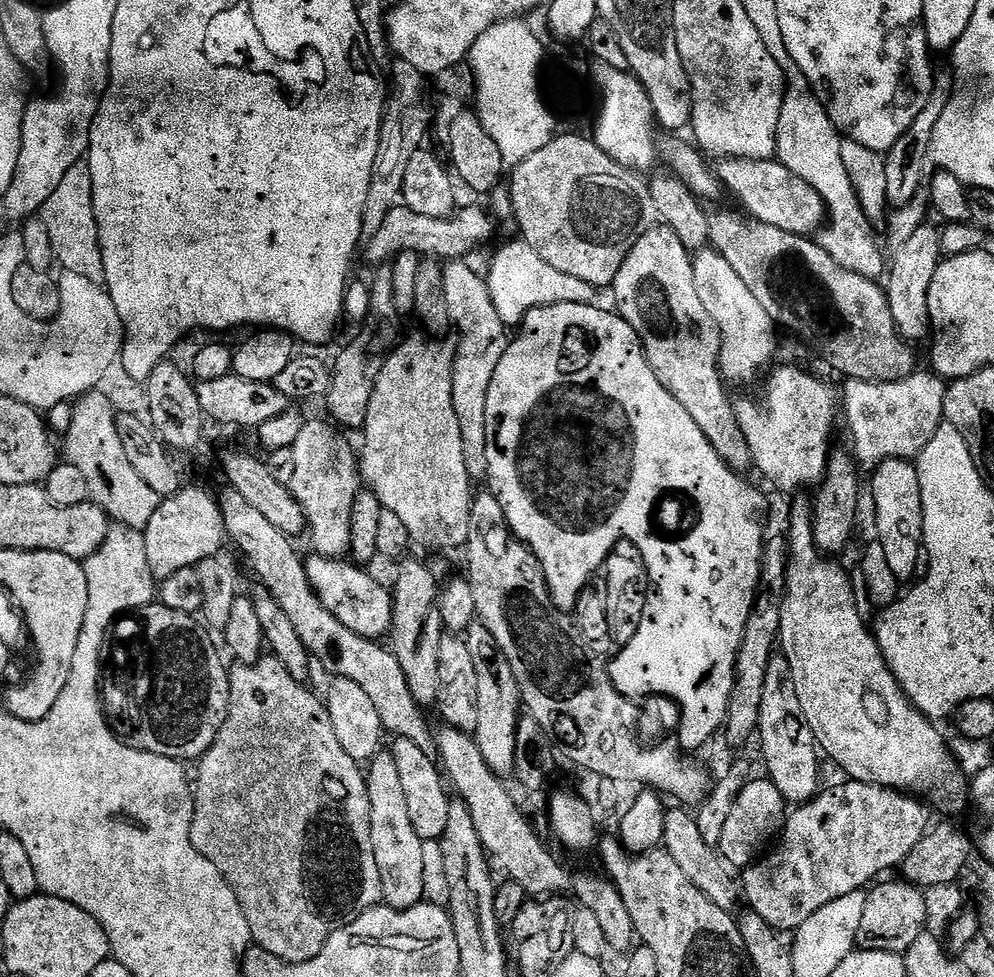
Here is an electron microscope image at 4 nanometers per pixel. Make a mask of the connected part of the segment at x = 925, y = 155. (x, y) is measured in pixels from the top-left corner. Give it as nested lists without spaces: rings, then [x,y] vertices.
[[[937,71],[932,82],[930,98],[926,102],[926,106],[922,106],[918,118],[914,118],[914,126],[910,126],[910,130],[906,130],[906,134],[884,156],[886,162],[886,198],[893,209],[905,208],[907,204],[913,203],[919,197],[916,195],[919,192],[921,195],[922,189],[925,187],[926,177],[929,175],[928,168],[930,169],[934,126],[938,126],[938,118],[942,118],[942,114],[948,109],[953,87],[953,73],[951,71]]]

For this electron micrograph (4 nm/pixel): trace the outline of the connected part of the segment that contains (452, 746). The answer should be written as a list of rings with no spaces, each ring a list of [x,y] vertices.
[[[444,726],[441,729],[436,736],[435,759],[454,792],[456,787],[455,795],[466,802],[485,852],[498,868],[500,863],[501,870],[505,872],[503,875],[518,882],[518,886],[522,886],[530,898],[556,898],[564,894],[567,888],[569,891],[574,884],[573,873],[568,873],[556,861],[555,854],[536,837],[535,830],[520,813],[515,798],[508,793],[504,785],[507,783],[493,774],[486,758],[482,758],[482,750],[478,750],[475,739],[457,728]]]

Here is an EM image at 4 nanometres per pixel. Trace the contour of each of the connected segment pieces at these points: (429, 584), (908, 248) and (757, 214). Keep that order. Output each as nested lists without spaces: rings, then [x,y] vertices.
[[[408,558],[399,565],[400,573],[396,576],[396,588],[391,589],[392,593],[392,630],[390,633],[390,651],[393,652],[398,658],[398,666],[402,666],[402,674],[406,674],[406,686],[410,686],[410,694],[414,694],[416,703],[421,706],[435,705],[438,698],[438,646],[442,646],[442,638],[446,634],[446,629],[442,618],[440,617],[440,588],[438,587],[438,581],[435,574],[432,572],[431,567],[427,563],[419,564],[418,561]]]
[[[922,226],[914,230],[905,240],[895,245],[896,253],[890,256],[886,268],[886,291],[890,302],[890,314],[894,314],[896,328],[903,340],[917,342],[929,339],[932,323],[930,322],[930,282],[934,282],[934,270],[941,262],[940,233],[934,227]]]
[[[729,160],[719,161],[714,171],[720,178],[725,193],[728,192],[748,211],[751,219],[766,226],[775,226],[777,230],[786,230],[786,234],[811,237],[819,233],[826,224],[824,200],[810,182],[802,182],[794,170],[786,170],[780,161],[770,160]]]

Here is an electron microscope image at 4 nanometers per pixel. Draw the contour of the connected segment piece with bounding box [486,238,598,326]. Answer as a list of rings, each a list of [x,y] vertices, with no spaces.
[[[516,238],[513,244],[502,245],[493,254],[486,279],[494,310],[498,310],[506,326],[523,324],[528,313],[548,304],[596,304],[598,300],[598,289],[594,285],[582,282],[582,278],[574,278],[570,274],[554,270],[554,266],[542,262],[542,258],[538,258],[531,246],[520,238]]]

